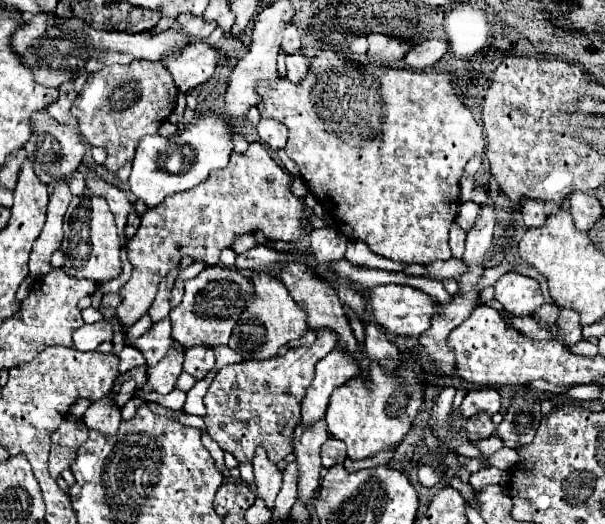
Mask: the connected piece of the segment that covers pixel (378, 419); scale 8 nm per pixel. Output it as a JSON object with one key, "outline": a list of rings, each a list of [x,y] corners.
{"outline":[[[402,354],[402,366],[396,376],[386,376],[382,368],[372,362],[370,378],[356,376],[332,392],[324,420],[328,424],[330,436],[346,444],[348,458],[364,460],[402,442],[412,426],[412,420],[424,406],[424,380],[420,376],[420,370],[422,368],[414,358]]]}

